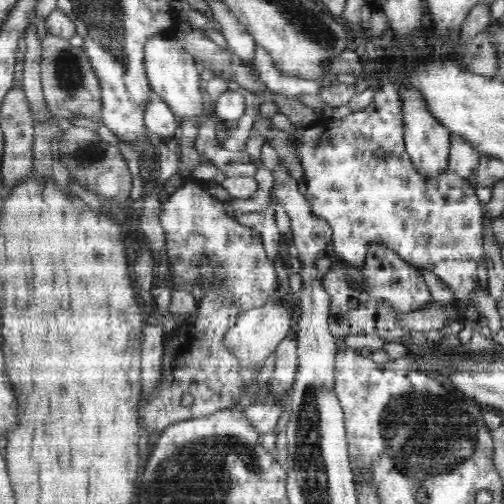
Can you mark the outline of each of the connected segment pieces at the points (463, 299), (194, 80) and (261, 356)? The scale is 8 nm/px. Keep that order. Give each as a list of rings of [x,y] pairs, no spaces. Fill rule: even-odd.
[[[385,81],[376,91],[372,104],[364,110],[352,112],[342,119],[321,117],[309,126],[296,127],[288,136],[304,170],[304,195],[313,213],[330,225],[332,246],[342,262],[356,269],[365,268],[367,248],[372,242],[377,242],[390,250],[396,250],[400,259],[411,266],[414,264],[420,270],[434,272],[456,294],[456,300],[464,309],[458,314],[459,320],[442,329],[424,332],[428,341],[438,345],[444,336],[458,335],[464,319],[476,322],[480,317],[472,295],[478,290],[478,264],[484,260],[484,217],[475,188],[466,178],[458,176],[450,168],[437,175],[418,173],[405,148],[402,109],[399,91],[394,84]],[[376,150],[382,150],[387,157],[376,157]]]
[[[152,38],[148,40],[145,50],[145,71],[149,77],[151,87],[170,107],[173,114],[180,118],[190,116],[202,116],[204,104],[202,104],[200,69],[194,57],[186,52],[177,38]]]
[[[272,296],[262,307],[240,313],[236,324],[225,333],[224,345],[242,369],[262,370],[265,360],[293,333],[293,322],[289,308],[282,301],[276,301],[276,296]]]

